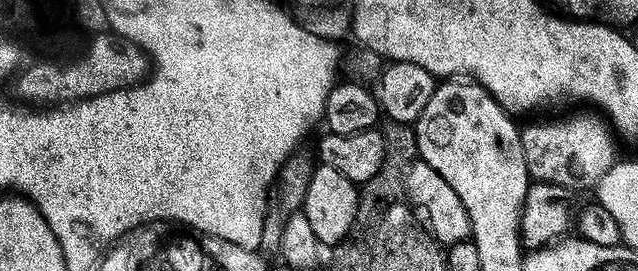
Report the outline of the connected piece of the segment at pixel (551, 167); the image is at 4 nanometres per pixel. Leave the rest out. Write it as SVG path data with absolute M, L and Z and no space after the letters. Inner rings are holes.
M584 110L561 120L544 120L541 124L528 124L520 128L522 150L526 158L528 175L542 184L557 184L569 190L591 189L617 163L617 137L609 121L599 111Z

